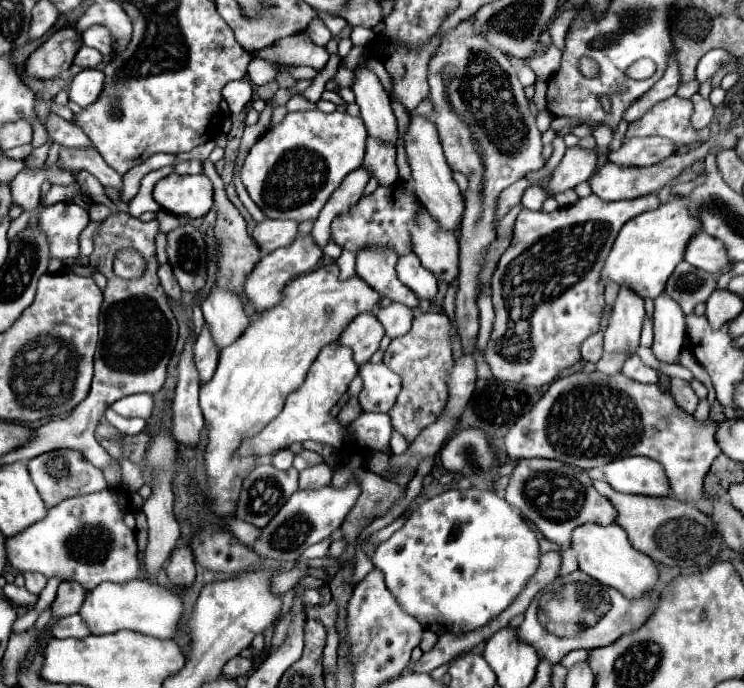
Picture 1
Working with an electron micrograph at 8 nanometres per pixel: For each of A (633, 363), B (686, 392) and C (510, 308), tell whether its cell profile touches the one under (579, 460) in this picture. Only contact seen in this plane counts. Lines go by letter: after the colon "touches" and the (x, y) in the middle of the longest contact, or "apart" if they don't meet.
A: touches (636, 380)
B: touches (678, 404)
C: touches (554, 380)

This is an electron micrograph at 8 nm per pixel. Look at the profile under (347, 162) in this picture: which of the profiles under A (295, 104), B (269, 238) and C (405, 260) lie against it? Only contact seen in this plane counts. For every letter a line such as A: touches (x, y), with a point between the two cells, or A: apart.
A: touches (302, 110)
B: touches (282, 219)
C: apart

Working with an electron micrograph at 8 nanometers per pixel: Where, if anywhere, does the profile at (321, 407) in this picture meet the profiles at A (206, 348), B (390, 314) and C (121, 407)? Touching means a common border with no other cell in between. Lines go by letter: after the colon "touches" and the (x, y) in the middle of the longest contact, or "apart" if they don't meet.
A: apart
B: apart
C: apart

